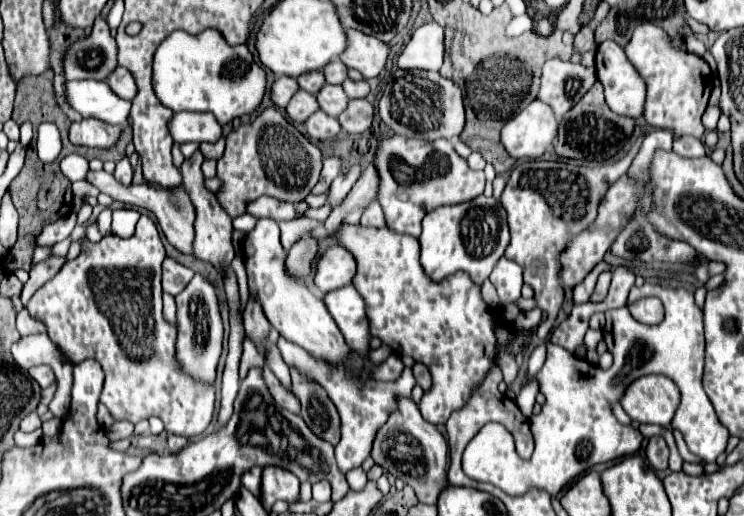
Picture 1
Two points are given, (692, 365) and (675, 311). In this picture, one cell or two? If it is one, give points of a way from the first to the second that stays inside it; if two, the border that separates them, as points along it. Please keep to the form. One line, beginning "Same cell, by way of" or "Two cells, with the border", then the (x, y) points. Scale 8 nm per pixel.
Same cell, by way of (685, 324)

